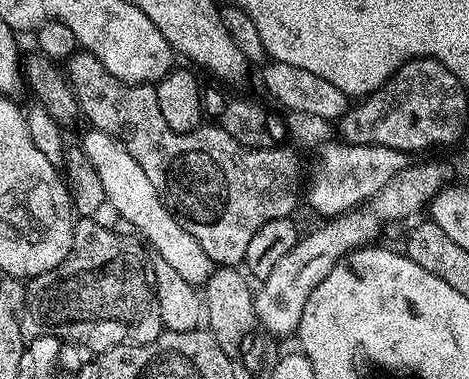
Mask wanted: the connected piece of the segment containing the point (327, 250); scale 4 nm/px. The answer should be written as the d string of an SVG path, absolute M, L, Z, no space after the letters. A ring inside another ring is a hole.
M353 210L340 216L327 219L320 228L308 236L303 235L298 245L280 262L272 268L272 274L268 274L257 285L254 294L256 314L263 328L275 338L281 336L293 337L300 326L300 318L304 314L304 306L308 306L308 298L312 298L312 290L320 286L332 272L332 266L336 266L346 253L354 248L367 247L378 236L378 216L374 212L362 212Z

